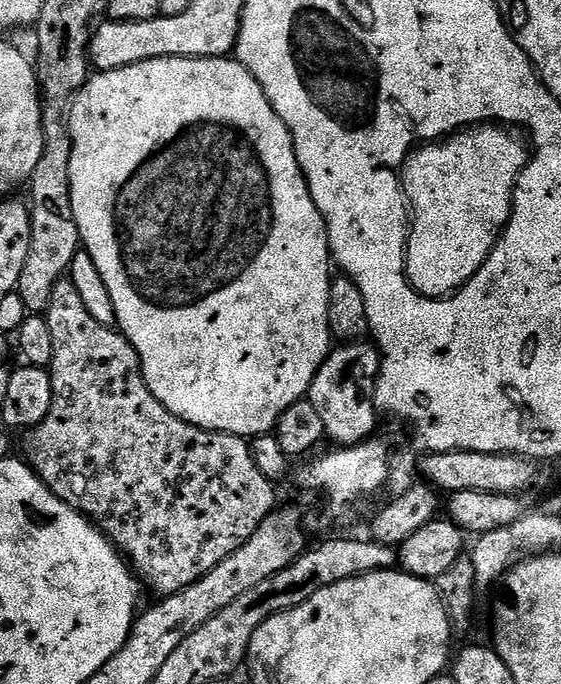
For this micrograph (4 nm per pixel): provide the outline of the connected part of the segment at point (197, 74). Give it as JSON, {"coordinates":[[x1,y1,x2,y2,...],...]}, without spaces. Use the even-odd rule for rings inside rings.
{"coordinates":[[171,56,170,58,154,58,146,62,138,62,125,68,115,68,109,72,97,71,95,74,89,75,88,81,82,85,80,91,71,97,70,107,66,112,66,123,68,132,72,136,70,174,68,175,70,178,70,202,74,210,74,222,78,222,80,243,83,251,88,252,90,258,94,260,98,274,102,274,102,282,106,282,106,290,110,290,110,302,114,302,116,324,119,331,123,332,124,337,134,346,134,350,138,354,146,386,152,391,154,398,158,398,158,402,162,402,162,406,166,406,166,410,170,410,170,414,182,418,187,424,193,424,211,432,225,432,245,438,255,438,271,433,275,429,276,423,282,418,283,412,307,397,310,382,314,382,314,374,318,374,322,362,334,347,334,337,328,325,330,290,334,279,334,261,328,251,328,231,318,206,314,206,314,198,310,194,306,178,300,169,300,163,296,160,296,147,292,145,292,135,286,122,282,122,282,118,278,118,278,114,266,98,260,83,239,60,235,58]]}

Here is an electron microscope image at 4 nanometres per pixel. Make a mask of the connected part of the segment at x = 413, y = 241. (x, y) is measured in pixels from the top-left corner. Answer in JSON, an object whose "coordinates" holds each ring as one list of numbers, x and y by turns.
{"coordinates":[[485,122,467,130,461,130,439,142,425,142,408,153,408,158,401,168,401,188,404,191,404,198,410,213,408,229,408,248,410,250,404,253,404,267,407,269,408,283,420,296,429,296,431,300,443,300,445,296,451,296,463,284,470,282,470,278,474,278,474,274,478,274,478,270,486,262,486,258,492,253,494,246,500,241,500,235,504,233,504,228,508,225,508,219,512,213,512,195,516,189,518,178,528,167,530,148,525,141,524,145,514,133,507,132,504,128,507,127,496,122]]}

